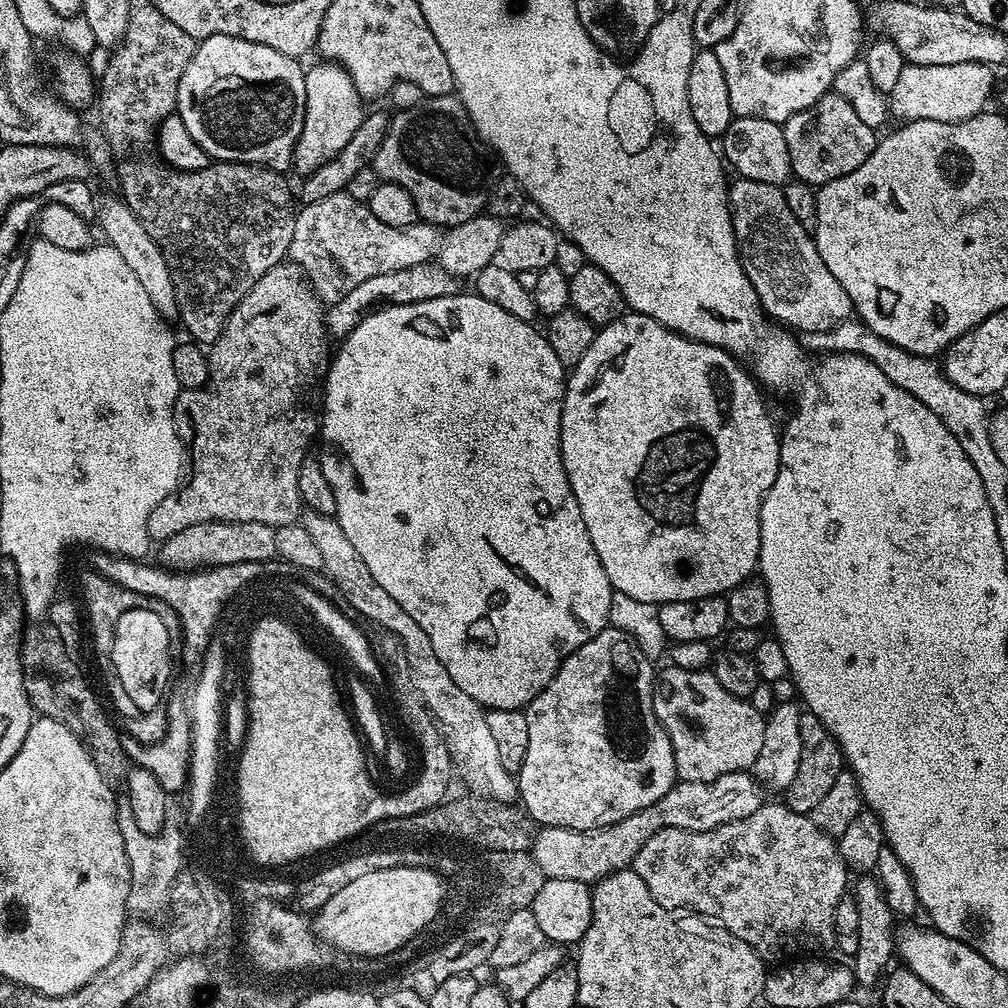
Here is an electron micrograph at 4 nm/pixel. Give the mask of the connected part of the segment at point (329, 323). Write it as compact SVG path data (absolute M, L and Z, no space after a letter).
M429 262L426 264L415 264L409 268L403 268L390 274L378 274L378 278L366 278L341 296L337 304L331 305L326 312L326 328L333 337L343 338L357 328L369 312L389 304L417 304L430 298L442 298L443 296L454 296L461 291L461 281L441 268L439 263Z

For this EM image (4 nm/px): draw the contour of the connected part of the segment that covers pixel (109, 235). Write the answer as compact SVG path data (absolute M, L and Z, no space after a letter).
M120 198L108 200L105 204L103 202L99 205L99 220L100 228L104 231L103 239L111 244L114 250L118 250L118 254L122 254L122 262L126 262L126 266L130 266L130 270L134 270L134 278L138 278L138 282L142 282L142 290L146 290L150 302L154 302L160 317L169 322L175 321L178 313L174 282L170 278L170 266L166 266L166 258L154 242L154 238L150 238L150 234L146 234L146 226L142 226L142 222L132 213L130 206Z

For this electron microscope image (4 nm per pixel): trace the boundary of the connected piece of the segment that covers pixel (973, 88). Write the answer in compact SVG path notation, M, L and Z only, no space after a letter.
M962 62L950 66L919 66L917 76L905 74L898 78L900 83L900 118L919 118L938 122L958 122L979 116L989 107L988 99L992 96L992 83L996 76L993 65L978 62Z

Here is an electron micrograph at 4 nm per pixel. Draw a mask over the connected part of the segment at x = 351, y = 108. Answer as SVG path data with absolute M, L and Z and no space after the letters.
M319 62L305 71L306 110L296 149L292 151L292 168L307 174L318 170L330 158L334 158L350 138L366 115L365 101L358 94L350 74L335 62Z

